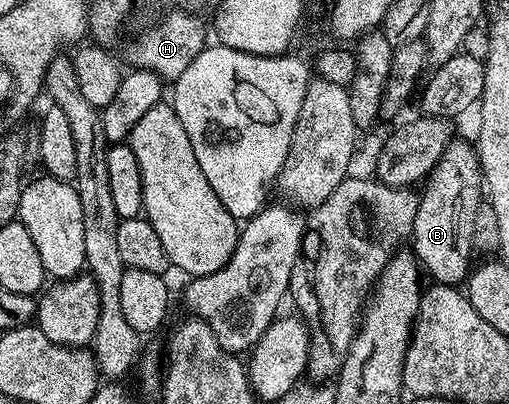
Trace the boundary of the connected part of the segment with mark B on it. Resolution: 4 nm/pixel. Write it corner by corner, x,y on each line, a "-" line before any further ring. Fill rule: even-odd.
453,139
428,174
423,189
419,194
418,215
414,217
411,252
419,261
421,270
432,276
433,282
459,286
473,264
472,236
480,217
480,196
483,198
486,193
475,144
471,140

